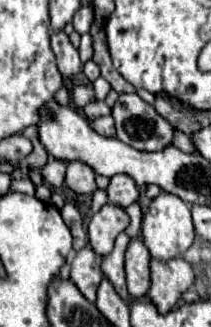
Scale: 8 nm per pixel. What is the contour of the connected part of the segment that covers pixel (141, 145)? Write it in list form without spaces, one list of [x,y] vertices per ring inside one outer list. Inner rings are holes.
[[[137,93],[119,95],[111,111],[117,139],[139,151],[159,151],[173,139],[173,127]]]

